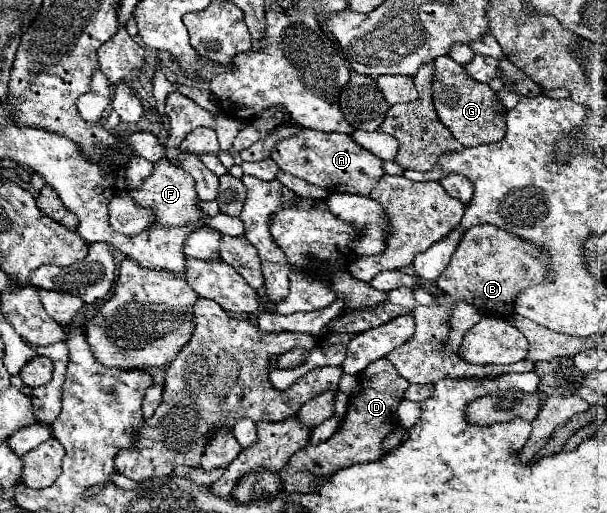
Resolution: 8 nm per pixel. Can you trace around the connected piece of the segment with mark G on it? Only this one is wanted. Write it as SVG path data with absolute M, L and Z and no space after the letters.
M449 55L435 59L435 79L433 79L433 103L435 111L453 137L465 147L495 143L505 135L505 107L487 83L471 79L463 65L449 59Z

